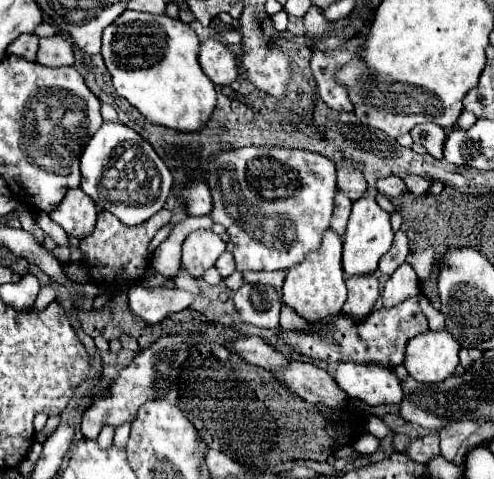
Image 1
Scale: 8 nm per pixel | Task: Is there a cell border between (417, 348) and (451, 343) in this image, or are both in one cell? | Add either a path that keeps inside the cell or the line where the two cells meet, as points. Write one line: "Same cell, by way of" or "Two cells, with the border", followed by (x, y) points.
Same cell, by way of (434, 351)

